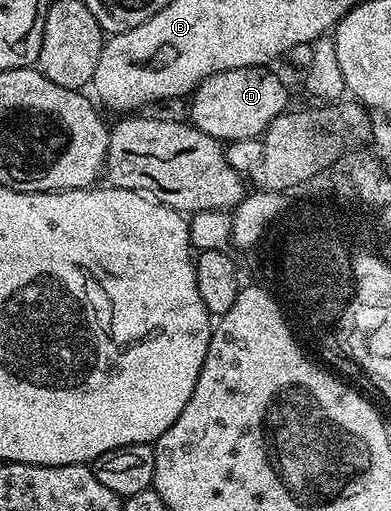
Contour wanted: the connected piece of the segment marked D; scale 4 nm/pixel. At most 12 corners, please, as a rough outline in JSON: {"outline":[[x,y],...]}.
{"outline":[[271,69],[212,74],[190,122],[227,144],[260,138],[289,109]]}

